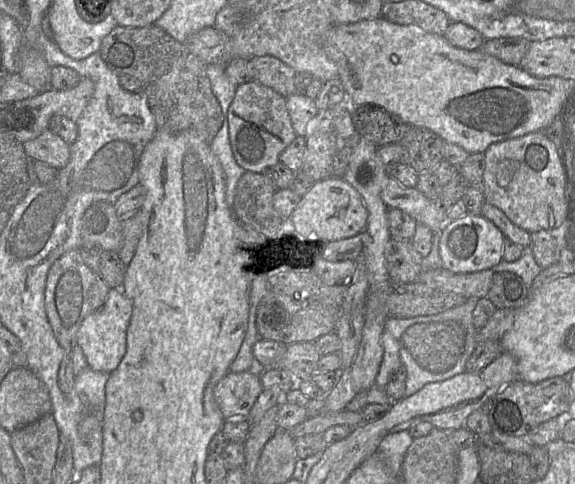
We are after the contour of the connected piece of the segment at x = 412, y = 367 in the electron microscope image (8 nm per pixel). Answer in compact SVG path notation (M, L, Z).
M401 346L400 360L407 370L405 396L416 393L427 383L443 381L466 372L466 363L462 362L457 362L452 368L441 372L429 371L418 364L405 346Z

